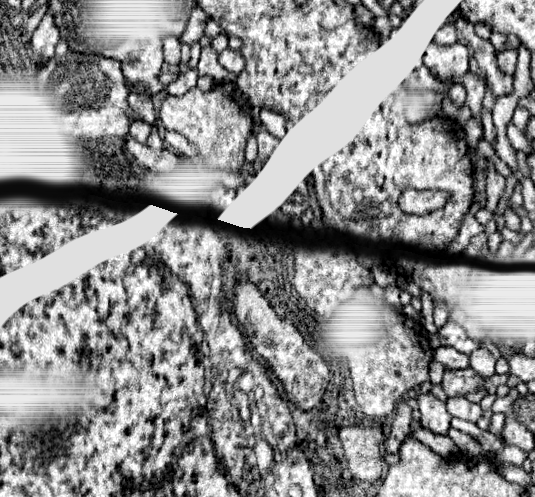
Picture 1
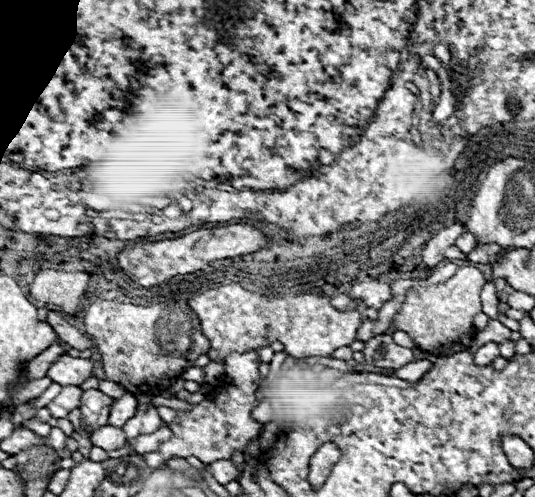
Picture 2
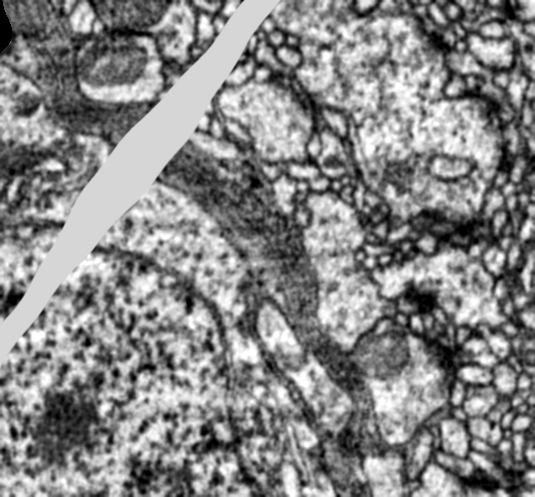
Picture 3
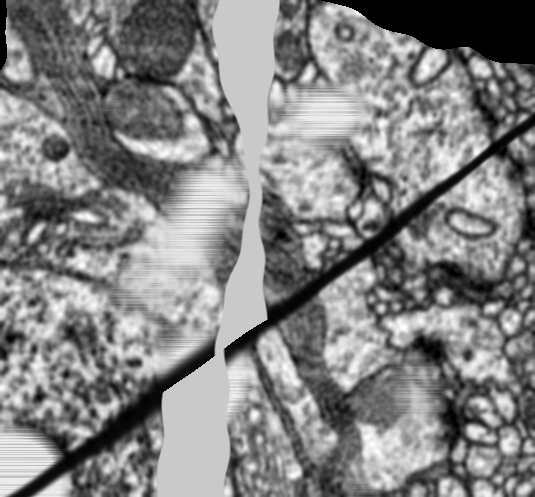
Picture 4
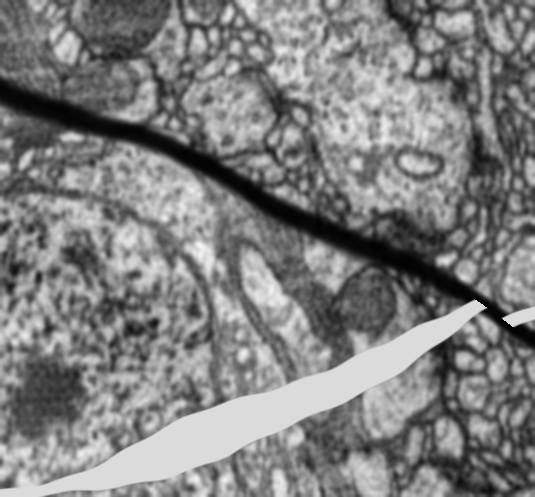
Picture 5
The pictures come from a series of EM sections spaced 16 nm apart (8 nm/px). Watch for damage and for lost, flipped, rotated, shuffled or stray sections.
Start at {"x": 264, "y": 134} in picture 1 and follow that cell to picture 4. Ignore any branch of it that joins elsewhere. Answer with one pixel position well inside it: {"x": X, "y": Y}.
{"x": 373, "y": 226}

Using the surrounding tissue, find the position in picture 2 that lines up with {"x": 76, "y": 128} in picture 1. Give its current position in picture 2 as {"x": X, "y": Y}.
{"x": 489, "y": 185}

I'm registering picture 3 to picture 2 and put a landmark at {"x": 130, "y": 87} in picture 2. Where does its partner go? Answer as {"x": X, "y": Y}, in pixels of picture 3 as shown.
{"x": 165, "y": 481}

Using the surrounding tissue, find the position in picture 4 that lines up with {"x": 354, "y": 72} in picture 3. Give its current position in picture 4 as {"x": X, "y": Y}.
{"x": 405, "y": 142}

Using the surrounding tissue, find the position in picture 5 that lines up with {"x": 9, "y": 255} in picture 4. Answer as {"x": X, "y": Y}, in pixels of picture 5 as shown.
{"x": 2, "y": 184}

